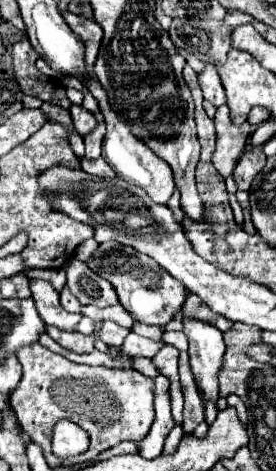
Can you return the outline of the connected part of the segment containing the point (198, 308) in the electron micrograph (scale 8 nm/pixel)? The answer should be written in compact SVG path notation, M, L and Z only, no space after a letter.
M191 293L191 295L187 297L187 301L185 301L185 305L183 305L183 315L185 315L185 317L199 319L199 321L205 321L205 323L209 323L209 325L215 325L215 327L221 329L221 331L229 331L231 325L233 325L233 321L229 321L229 319L225 319L225 317L213 313L195 293Z

